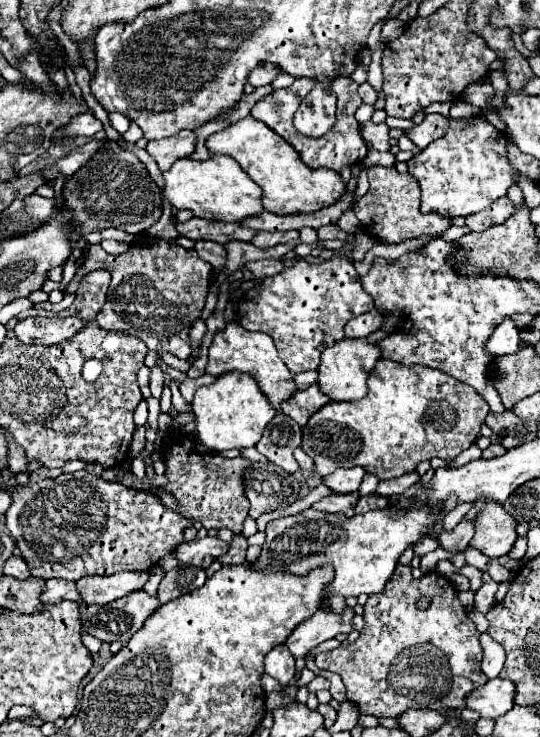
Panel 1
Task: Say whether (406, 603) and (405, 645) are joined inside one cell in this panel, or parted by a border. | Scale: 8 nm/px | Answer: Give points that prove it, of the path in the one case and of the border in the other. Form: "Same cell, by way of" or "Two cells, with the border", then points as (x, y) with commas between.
Same cell, by way of (402, 612), (409, 635)

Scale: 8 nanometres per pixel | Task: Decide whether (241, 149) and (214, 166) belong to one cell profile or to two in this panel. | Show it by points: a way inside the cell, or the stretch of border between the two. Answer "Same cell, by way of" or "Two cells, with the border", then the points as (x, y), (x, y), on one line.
Two cells, with the border (211, 155), (226, 155), (234, 158), (240, 165), (240, 168), (262, 188), (264, 211)

